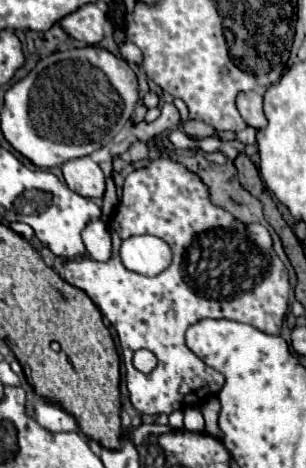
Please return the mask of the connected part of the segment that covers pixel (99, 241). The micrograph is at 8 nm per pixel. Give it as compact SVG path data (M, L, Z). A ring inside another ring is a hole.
M96 219L90 221L84 231L82 231L82 241L86 247L86 253L96 259L96 261L108 261L110 253L112 253L112 241L106 229L106 223Z

